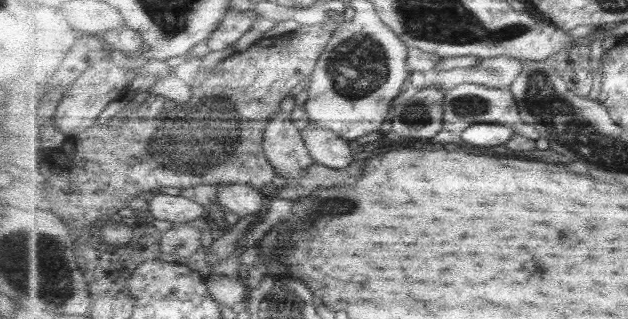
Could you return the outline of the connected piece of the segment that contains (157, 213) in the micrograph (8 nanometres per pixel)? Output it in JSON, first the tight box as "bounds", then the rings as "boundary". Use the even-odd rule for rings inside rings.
{"bounds":[148,195,211,224],"boundary":[[[156,195],[148,203],[149,212],[156,221],[168,221],[186,224],[195,219],[204,218],[211,213],[210,209],[198,205],[183,196]]]}

